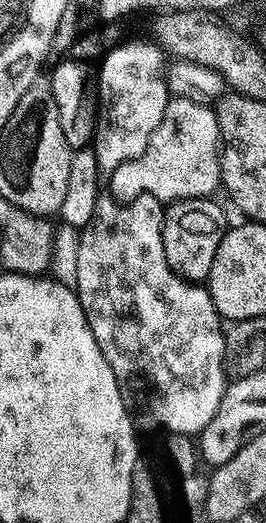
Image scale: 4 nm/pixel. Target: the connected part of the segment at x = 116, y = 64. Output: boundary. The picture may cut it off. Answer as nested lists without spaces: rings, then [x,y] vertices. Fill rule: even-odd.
[[[151,40],[145,42],[129,42],[118,44],[100,59],[101,70],[96,71],[97,75],[97,96],[99,99],[99,113],[97,116],[97,128],[93,131],[91,148],[96,152],[97,166],[104,170],[111,170],[116,162],[122,158],[132,157],[141,151],[145,146],[146,138],[154,128],[159,128],[165,118],[169,107],[169,85],[165,82],[163,73],[163,51],[160,46]]]

